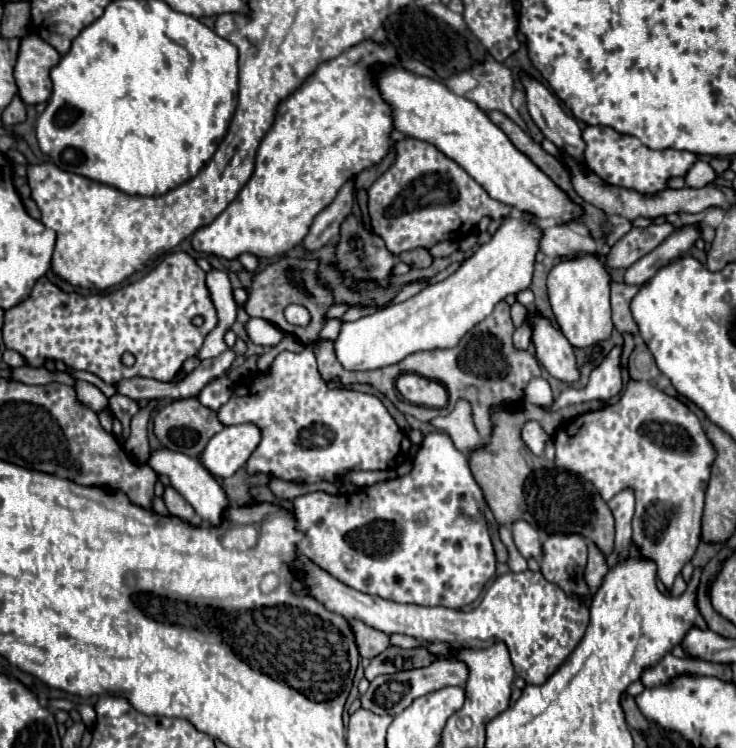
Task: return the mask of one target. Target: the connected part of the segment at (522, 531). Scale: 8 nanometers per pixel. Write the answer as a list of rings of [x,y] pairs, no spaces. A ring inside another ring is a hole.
[[[514,521],[510,529],[512,529],[514,545],[522,553],[522,557],[526,559],[542,557],[542,537],[532,525],[528,525],[528,521]]]

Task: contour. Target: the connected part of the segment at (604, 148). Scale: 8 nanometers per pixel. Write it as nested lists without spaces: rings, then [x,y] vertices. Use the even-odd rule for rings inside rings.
[[[586,127],[582,131],[582,139],[586,141],[586,165],[610,185],[620,185],[626,189],[636,189],[640,193],[658,193],[666,187],[666,179],[674,175],[686,175],[692,163],[698,159],[690,151],[676,151],[676,149],[662,149],[654,151],[640,143],[640,139],[632,135],[624,135],[614,131],[612,127]]]

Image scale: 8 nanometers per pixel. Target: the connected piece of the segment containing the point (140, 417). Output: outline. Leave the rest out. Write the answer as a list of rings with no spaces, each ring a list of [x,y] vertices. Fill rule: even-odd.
[[[148,401],[146,407],[140,409],[140,413],[136,413],[136,417],[132,417],[132,425],[130,425],[130,437],[126,441],[126,451],[140,463],[146,463],[150,457],[150,447],[148,447],[148,419],[150,413],[156,409],[158,401]]]

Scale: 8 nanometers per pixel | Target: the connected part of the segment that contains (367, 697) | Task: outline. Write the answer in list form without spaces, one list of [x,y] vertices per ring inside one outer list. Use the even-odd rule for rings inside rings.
[[[436,657],[428,667],[418,667],[418,669],[410,669],[410,671],[398,671],[392,675],[378,675],[368,691],[362,695],[362,707],[376,713],[376,715],[400,715],[414,699],[432,693],[436,689],[448,687],[448,685],[460,685],[464,687],[468,681],[468,667],[464,661],[460,659],[446,659],[446,657]]]

